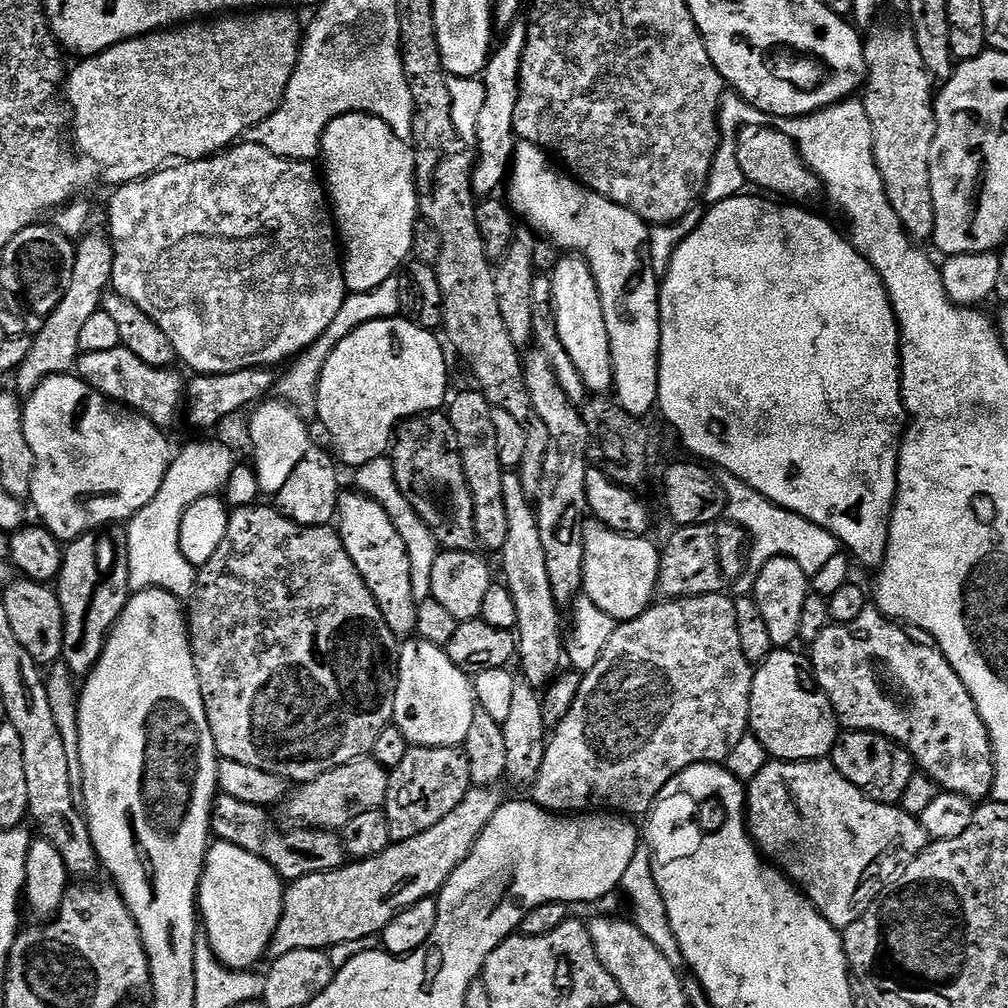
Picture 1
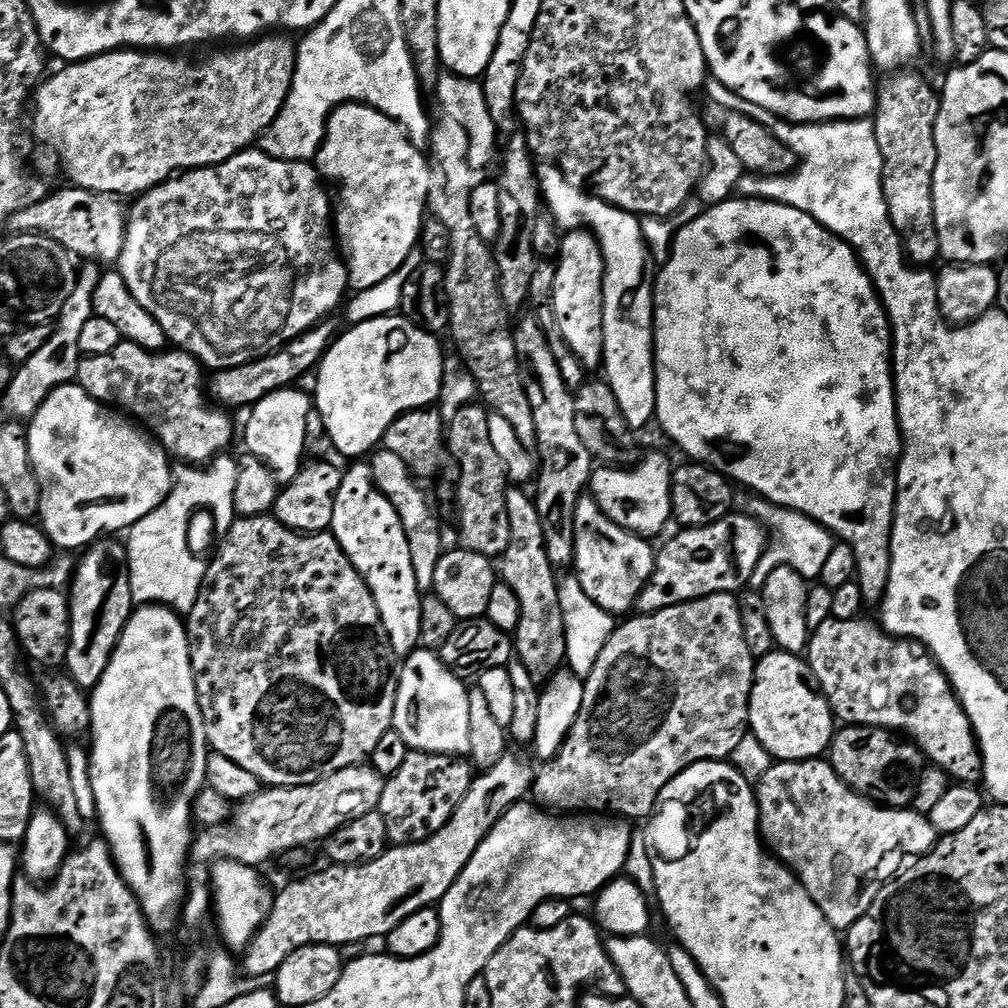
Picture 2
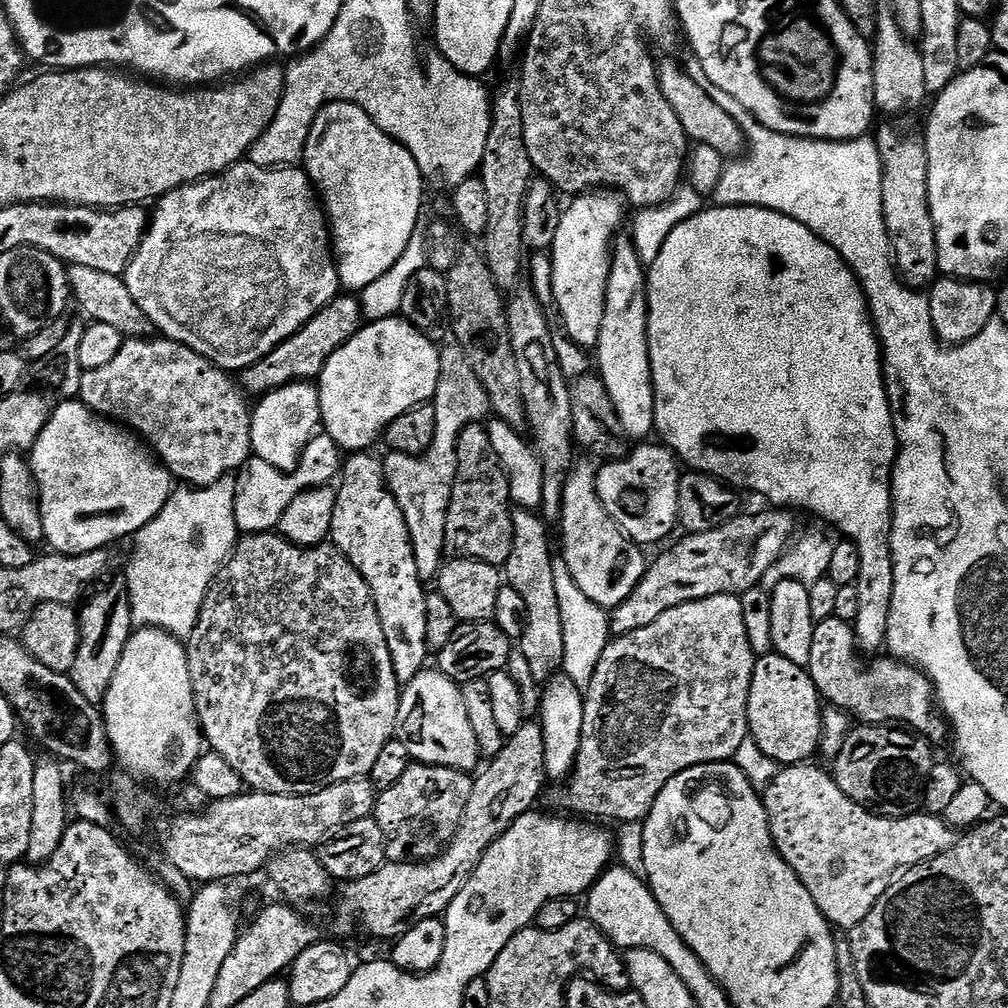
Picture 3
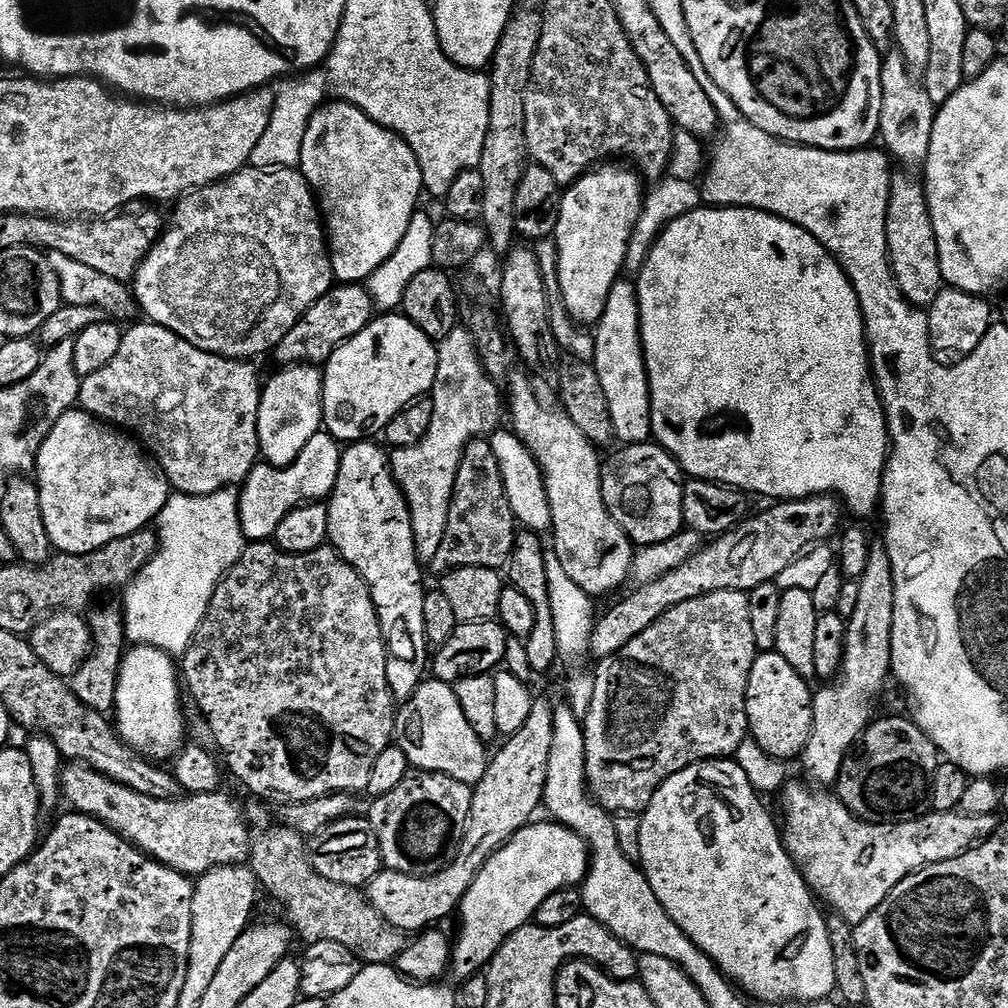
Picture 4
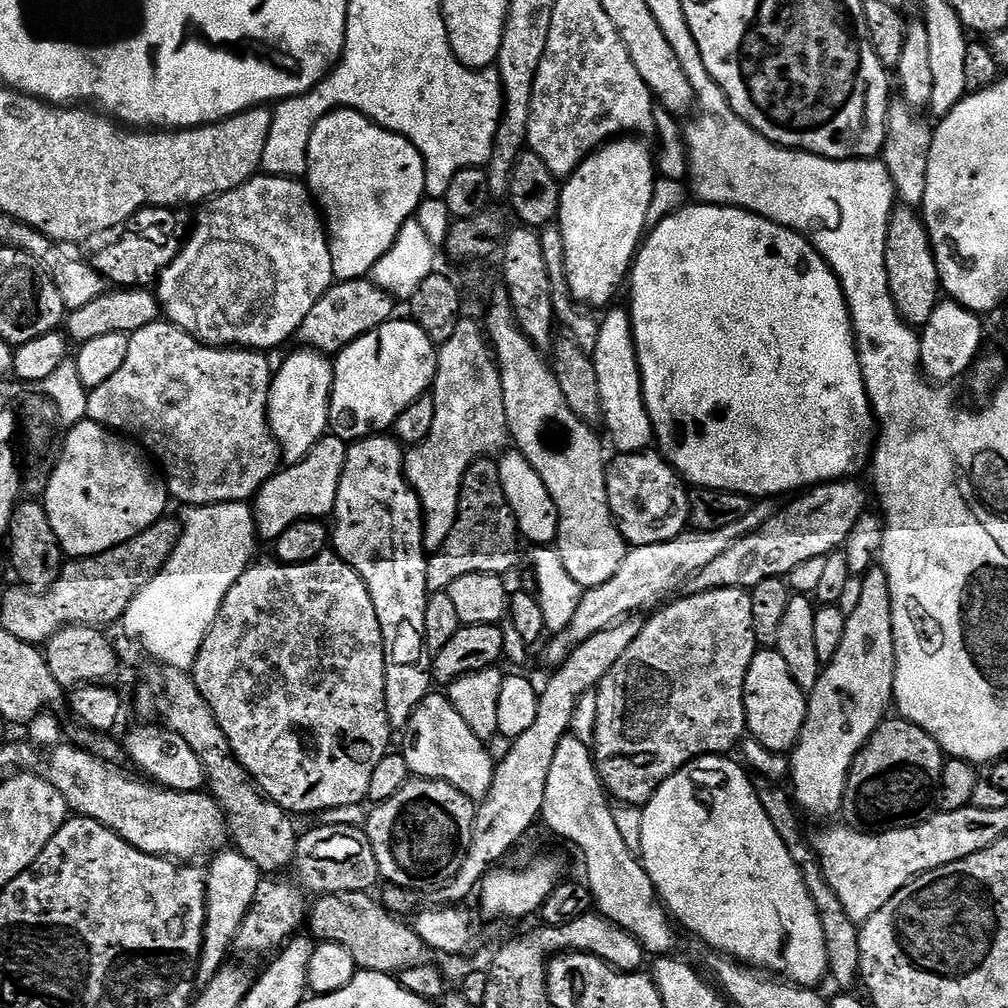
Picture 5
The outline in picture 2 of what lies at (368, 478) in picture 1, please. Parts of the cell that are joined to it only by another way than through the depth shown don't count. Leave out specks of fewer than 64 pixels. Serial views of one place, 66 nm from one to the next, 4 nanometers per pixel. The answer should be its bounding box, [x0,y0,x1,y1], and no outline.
[370,450,446,593]

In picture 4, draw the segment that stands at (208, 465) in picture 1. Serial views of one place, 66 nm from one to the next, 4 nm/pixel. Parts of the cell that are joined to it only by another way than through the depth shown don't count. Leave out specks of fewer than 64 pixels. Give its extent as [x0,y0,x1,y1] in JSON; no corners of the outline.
[123,488,246,658]

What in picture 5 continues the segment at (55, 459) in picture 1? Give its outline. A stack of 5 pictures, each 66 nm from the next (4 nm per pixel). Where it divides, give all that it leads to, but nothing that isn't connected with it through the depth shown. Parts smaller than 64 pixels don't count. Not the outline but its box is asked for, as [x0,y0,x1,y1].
[42,419,170,557]

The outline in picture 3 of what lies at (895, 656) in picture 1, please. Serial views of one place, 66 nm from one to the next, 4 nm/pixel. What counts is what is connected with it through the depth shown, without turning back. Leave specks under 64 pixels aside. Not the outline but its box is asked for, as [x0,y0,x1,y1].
[807,616,946,742]

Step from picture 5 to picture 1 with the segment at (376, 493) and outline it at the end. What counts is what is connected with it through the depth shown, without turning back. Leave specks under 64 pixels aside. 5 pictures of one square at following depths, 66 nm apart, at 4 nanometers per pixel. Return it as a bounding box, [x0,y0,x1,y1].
[338,490,418,638]

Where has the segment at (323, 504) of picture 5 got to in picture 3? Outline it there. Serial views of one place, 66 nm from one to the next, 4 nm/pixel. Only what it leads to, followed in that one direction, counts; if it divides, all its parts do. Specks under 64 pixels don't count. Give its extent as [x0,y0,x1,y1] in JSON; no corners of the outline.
[234,434,342,533]

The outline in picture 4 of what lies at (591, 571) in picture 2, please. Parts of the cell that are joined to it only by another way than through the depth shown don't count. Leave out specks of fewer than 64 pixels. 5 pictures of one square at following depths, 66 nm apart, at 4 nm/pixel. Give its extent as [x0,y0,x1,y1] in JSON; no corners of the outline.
[510,371,634,598]

